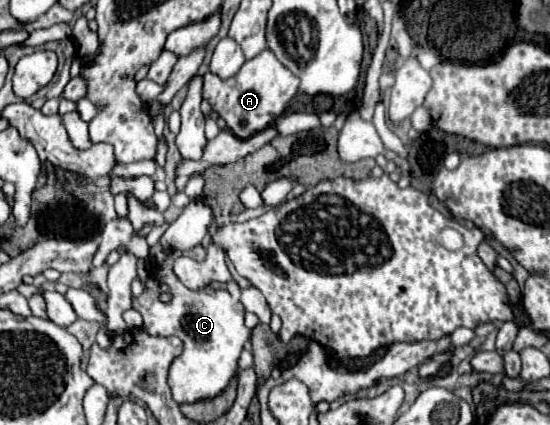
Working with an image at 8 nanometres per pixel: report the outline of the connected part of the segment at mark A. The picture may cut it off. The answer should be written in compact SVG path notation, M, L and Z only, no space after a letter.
M265 49L257 57L245 61L243 67L229 79L205 73L203 97L211 103L213 111L217 111L225 119L227 127L237 137L245 139L271 125L281 115L281 111L285 111L285 107L297 93L297 87L299 79L291 71L285 71L285 67L275 59L275 55Z

